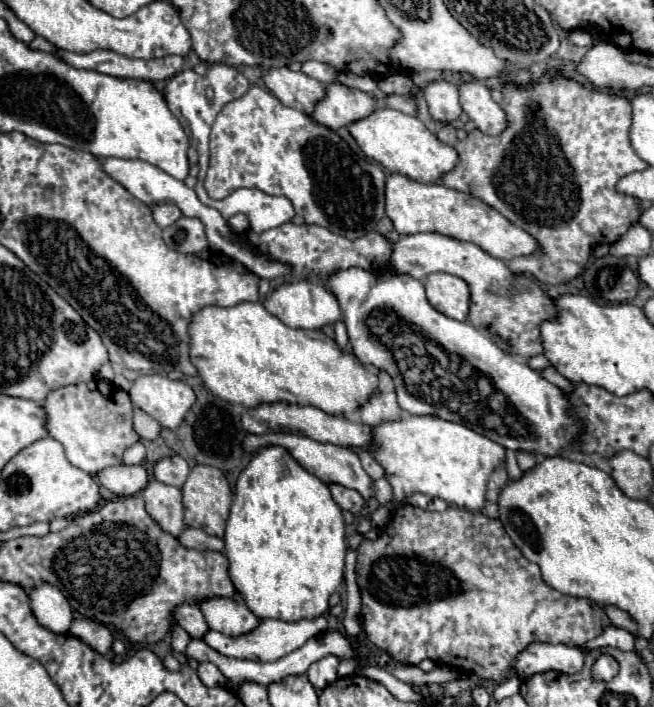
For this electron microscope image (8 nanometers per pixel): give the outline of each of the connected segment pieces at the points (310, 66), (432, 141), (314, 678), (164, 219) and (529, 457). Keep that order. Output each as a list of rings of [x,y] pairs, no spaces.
[[[318,60],[304,62],[304,64],[302,64],[302,72],[308,74],[310,78],[316,78],[316,80],[322,82],[322,84],[332,82],[332,80],[336,80],[336,76],[338,76],[338,70],[336,70],[336,68],[328,66],[328,64],[324,64],[324,62],[318,62]]]
[[[376,108],[370,116],[366,116],[366,120],[348,124],[348,130],[368,158],[376,160],[390,172],[404,174],[418,182],[438,182],[440,176],[450,172],[458,162],[456,150],[442,144],[416,116],[408,116],[392,108]]]
[[[326,656],[326,658],[318,660],[318,662],[314,662],[314,664],[308,668],[308,672],[306,672],[306,674],[308,674],[308,680],[312,682],[312,686],[314,686],[316,690],[322,690],[322,688],[326,688],[328,684],[332,684],[332,682],[338,678],[338,674],[336,674],[338,664],[340,664],[340,660],[334,658],[334,656]]]
[[[158,204],[158,206],[152,206],[152,216],[160,228],[166,228],[174,224],[182,216],[182,212],[174,208],[174,204]]]
[[[518,450],[516,452],[516,458],[518,458],[518,464],[520,464],[520,470],[522,472],[530,470],[538,462],[538,456],[534,452],[522,452],[522,450]]]

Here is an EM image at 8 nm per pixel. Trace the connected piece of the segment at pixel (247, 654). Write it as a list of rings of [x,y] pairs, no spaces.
[[[316,618],[316,620],[300,620],[300,622],[282,622],[282,620],[260,620],[260,624],[242,634],[242,636],[226,636],[222,632],[216,630],[208,630],[202,640],[214,648],[216,652],[220,652],[222,656],[230,656],[230,658],[240,658],[240,660],[254,660],[254,662],[274,662],[290,652],[294,652],[296,648],[300,648],[308,638],[320,634],[326,630],[326,618]]]

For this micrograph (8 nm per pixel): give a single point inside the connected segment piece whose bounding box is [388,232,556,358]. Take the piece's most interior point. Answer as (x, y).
(510, 305)

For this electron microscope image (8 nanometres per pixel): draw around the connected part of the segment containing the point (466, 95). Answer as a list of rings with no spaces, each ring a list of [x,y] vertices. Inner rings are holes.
[[[470,80],[458,86],[460,104],[470,120],[484,134],[500,134],[506,128],[504,110],[490,98],[490,90],[480,80]]]

